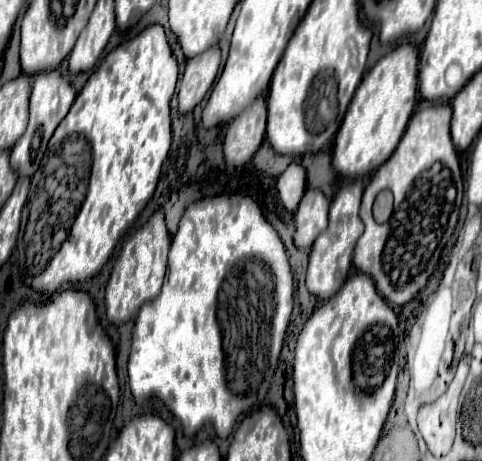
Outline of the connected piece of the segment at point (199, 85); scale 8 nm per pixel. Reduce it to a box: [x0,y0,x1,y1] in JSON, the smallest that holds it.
[177,46,221,114]

